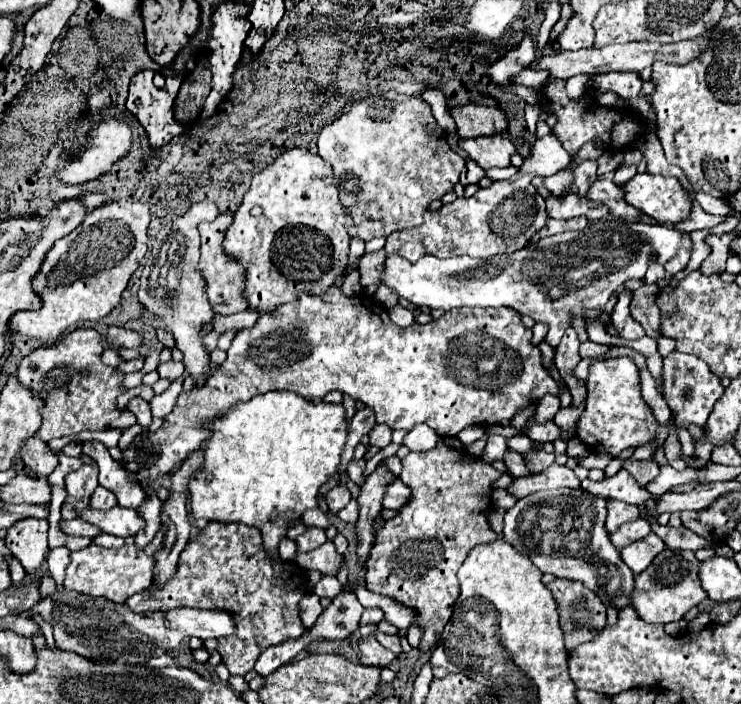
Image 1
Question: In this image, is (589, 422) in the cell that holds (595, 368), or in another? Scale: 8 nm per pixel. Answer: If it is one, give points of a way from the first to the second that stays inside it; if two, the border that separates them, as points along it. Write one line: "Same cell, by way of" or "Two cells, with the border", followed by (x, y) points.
Same cell, by way of (603, 385)

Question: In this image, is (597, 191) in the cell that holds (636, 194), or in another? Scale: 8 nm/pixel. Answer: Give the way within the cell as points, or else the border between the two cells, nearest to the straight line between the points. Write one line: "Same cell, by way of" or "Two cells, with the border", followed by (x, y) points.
Two cells, with the border (623, 187), (627, 202), (630, 205), (636, 207), (637, 210), (640, 210), (644, 214), (644, 217)

